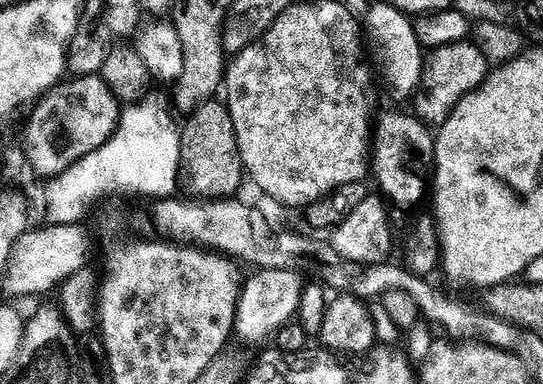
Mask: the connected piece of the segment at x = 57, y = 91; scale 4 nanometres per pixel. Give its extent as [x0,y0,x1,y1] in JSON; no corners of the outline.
[22,76,122,179]

